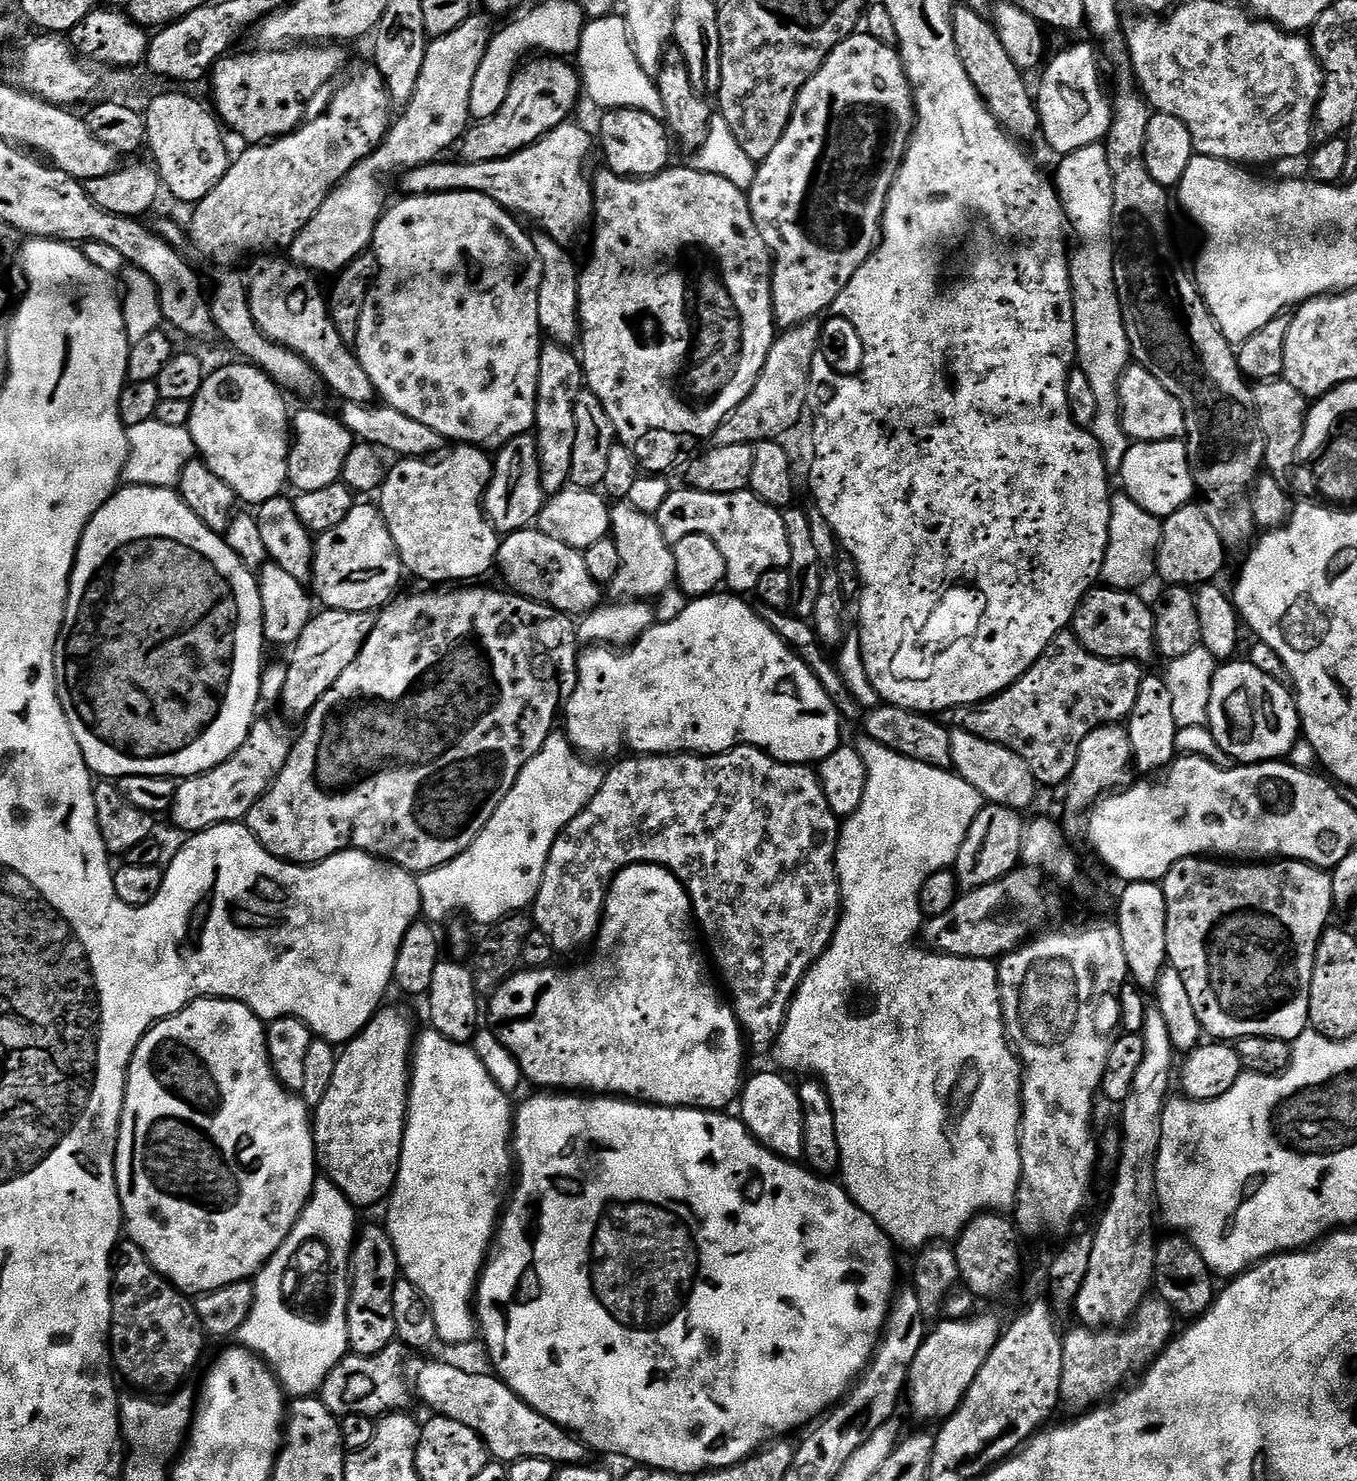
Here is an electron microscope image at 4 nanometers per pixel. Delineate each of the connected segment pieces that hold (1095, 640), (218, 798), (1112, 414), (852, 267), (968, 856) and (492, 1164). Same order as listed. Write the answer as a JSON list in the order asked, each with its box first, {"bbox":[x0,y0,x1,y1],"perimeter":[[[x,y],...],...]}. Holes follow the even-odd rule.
[{"bbox":[1074,586,1156,662],"perimeter":[[[1107,586],[1093,587],[1092,591],[1084,597],[1083,602],[1076,610],[1074,617],[1074,635],[1080,640],[1080,645],[1090,650],[1095,656],[1104,660],[1134,660],[1145,662],[1151,658],[1156,649],[1156,613],[1153,605],[1148,605],[1142,597],[1136,596],[1132,590],[1117,590]]]},{"bbox":[170,718,290,834],"perimeter":[[[264,718],[257,719],[246,738],[246,742],[242,742],[240,749],[230,759],[219,764],[214,770],[203,772],[200,776],[190,776],[181,779],[177,783],[170,819],[182,831],[188,832],[184,834],[205,832],[216,824],[230,824],[243,821],[247,817],[249,810],[268,793],[268,787],[275,782],[276,775],[283,770],[284,763],[288,760],[289,751],[290,739],[288,740],[287,734],[278,725],[271,724],[270,721],[264,720]]]},{"bbox":[1070,240,1132,474],"perimeter":[[[1092,240],[1071,253],[1070,263],[1078,368],[1090,382],[1094,398],[1098,398],[1098,414],[1090,431],[1100,444],[1109,473],[1116,474],[1126,458],[1130,443],[1120,411],[1120,379],[1130,366],[1132,347],[1126,334],[1120,295],[1116,293],[1114,244],[1108,240]]]},{"bbox":[748,34,918,329],"perimeter":[[[853,34],[844,39],[835,48],[827,59],[824,60],[823,71],[844,72],[844,76],[832,76],[828,80],[828,100],[819,100],[818,97],[801,95],[795,110],[792,112],[792,120],[788,124],[786,134],[782,134],[782,142],[774,146],[774,150],[762,161],[759,161],[756,169],[756,178],[748,192],[748,201],[754,214],[754,222],[760,227],[762,238],[774,257],[774,271],[772,274],[772,307],[776,314],[776,323],[781,329],[795,328],[803,324],[805,320],[819,317],[819,312],[828,312],[832,303],[842,294],[842,290],[854,278],[856,271],[863,266],[875,250],[882,235],[882,221],[884,219],[884,207],[888,201],[888,195],[892,189],[892,181],[895,180],[900,170],[900,161],[908,153],[910,137],[913,135],[918,119],[918,105],[914,99],[912,81],[904,70],[903,59],[895,47],[891,44],[878,42],[878,38],[867,34]],[[808,108],[808,113],[803,112]]]},{"bbox":[954,805,1026,885],"perimeter":[[[985,805],[974,818],[968,836],[964,839],[960,852],[956,856],[954,871],[956,879],[967,882],[972,879],[973,885],[992,884],[1004,876],[1016,871],[1024,854],[1024,833],[1026,820],[1014,808],[1000,805]]]},{"bbox":[386,1030,524,1344],"perimeter":[[[431,1030],[415,1037],[410,1061],[408,1121],[400,1169],[386,1204],[386,1227],[403,1279],[424,1295],[434,1314],[437,1337],[448,1344],[464,1344],[478,1332],[474,1311],[476,1286],[498,1231],[502,1215],[500,1195],[504,1187],[506,1192],[514,1176],[514,1104],[504,1092],[516,1092],[524,1083],[519,1062],[491,1030],[477,1031],[474,1047],[456,1044]]]}]

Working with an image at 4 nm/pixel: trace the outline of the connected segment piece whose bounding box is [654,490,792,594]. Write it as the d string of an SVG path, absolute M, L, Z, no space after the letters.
M669 491L666 502L654 514L666 542L676 545L686 538L686 534L706 534L714 538L718 550L728 563L727 587L736 594L748 594L758 586L762 574L772 572L775 568L787 569L792 563L792 550L784 512L772 508L758 498L755 492L731 492L714 494L713 492Z

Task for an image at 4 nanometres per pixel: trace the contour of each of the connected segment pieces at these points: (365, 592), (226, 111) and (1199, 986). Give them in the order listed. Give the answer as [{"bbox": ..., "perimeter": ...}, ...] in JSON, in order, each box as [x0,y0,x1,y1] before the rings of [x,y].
[{"bbox":[310,503,406,613],"perimeter":[[[353,503],[350,514],[346,514],[334,530],[326,530],[315,537],[310,582],[316,586],[315,595],[318,600],[320,595],[325,609],[375,613],[392,603],[403,576],[406,569],[375,503]]]},{"bbox":[210,42,345,145],"perimeter":[[[332,42],[325,43],[323,46],[285,46],[279,50],[248,52],[245,56],[229,54],[223,60],[217,60],[216,67],[210,73],[212,96],[216,99],[215,115],[227,127],[229,124],[242,139],[248,140],[244,142],[249,145],[263,144],[273,138],[290,134],[306,119],[304,103],[311,96],[318,95],[323,90],[324,84],[331,82],[332,76],[345,71],[344,52],[340,48],[343,47]]]},{"bbox":[1162,856,1334,1042],"perimeter":[[[1191,856],[1185,860],[1179,860],[1175,866],[1172,867],[1162,881],[1164,890],[1164,897],[1166,898],[1166,910],[1168,911],[1168,918],[1166,920],[1166,940],[1168,942],[1168,964],[1178,970],[1178,974],[1182,974],[1182,982],[1186,982],[1186,994],[1190,994],[1190,1002],[1194,1005],[1194,1014],[1198,1014],[1198,1022],[1204,1027],[1205,1033],[1213,1041],[1216,1042],[1235,1042],[1244,1040],[1247,1036],[1264,1036],[1267,1040],[1286,1040],[1294,1041],[1306,1031],[1309,1031],[1310,1021],[1308,1015],[1310,1014],[1310,982],[1314,978],[1314,962],[1316,961],[1316,951],[1318,944],[1322,938],[1325,928],[1329,927],[1328,920],[1334,913],[1334,905],[1332,899],[1334,898],[1334,886],[1332,885],[1332,877],[1325,869],[1315,868],[1313,864],[1307,864],[1301,860],[1285,860],[1283,858],[1277,859],[1275,862],[1221,862],[1216,858],[1197,858]]]}]

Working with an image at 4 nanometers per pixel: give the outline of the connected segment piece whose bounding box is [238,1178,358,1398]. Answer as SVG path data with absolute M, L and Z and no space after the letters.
M320 1178L291 1234L294 1238L324 1236L324 1240L328 1240L336 1252L336 1268L340 1268L340 1274L336 1276L336 1305L332 1307L332 1316L328 1316L324 1324L308 1324L305 1320L296 1320L296 1316L284 1312L284 1304L280 1304L280 1272L284 1272L284 1264L288 1264L286 1257L275 1252L254 1277L254 1306L250 1310L250 1318L246 1318L240 1327L238 1340L276 1373L276 1379L289 1397L315 1397L334 1366L338 1366L338 1362L349 1355L348 1295L352 1293L349 1272L352 1249L358 1239L356 1215L358 1209L348 1201L346 1194L342 1194L342 1190L334 1186L332 1180Z

